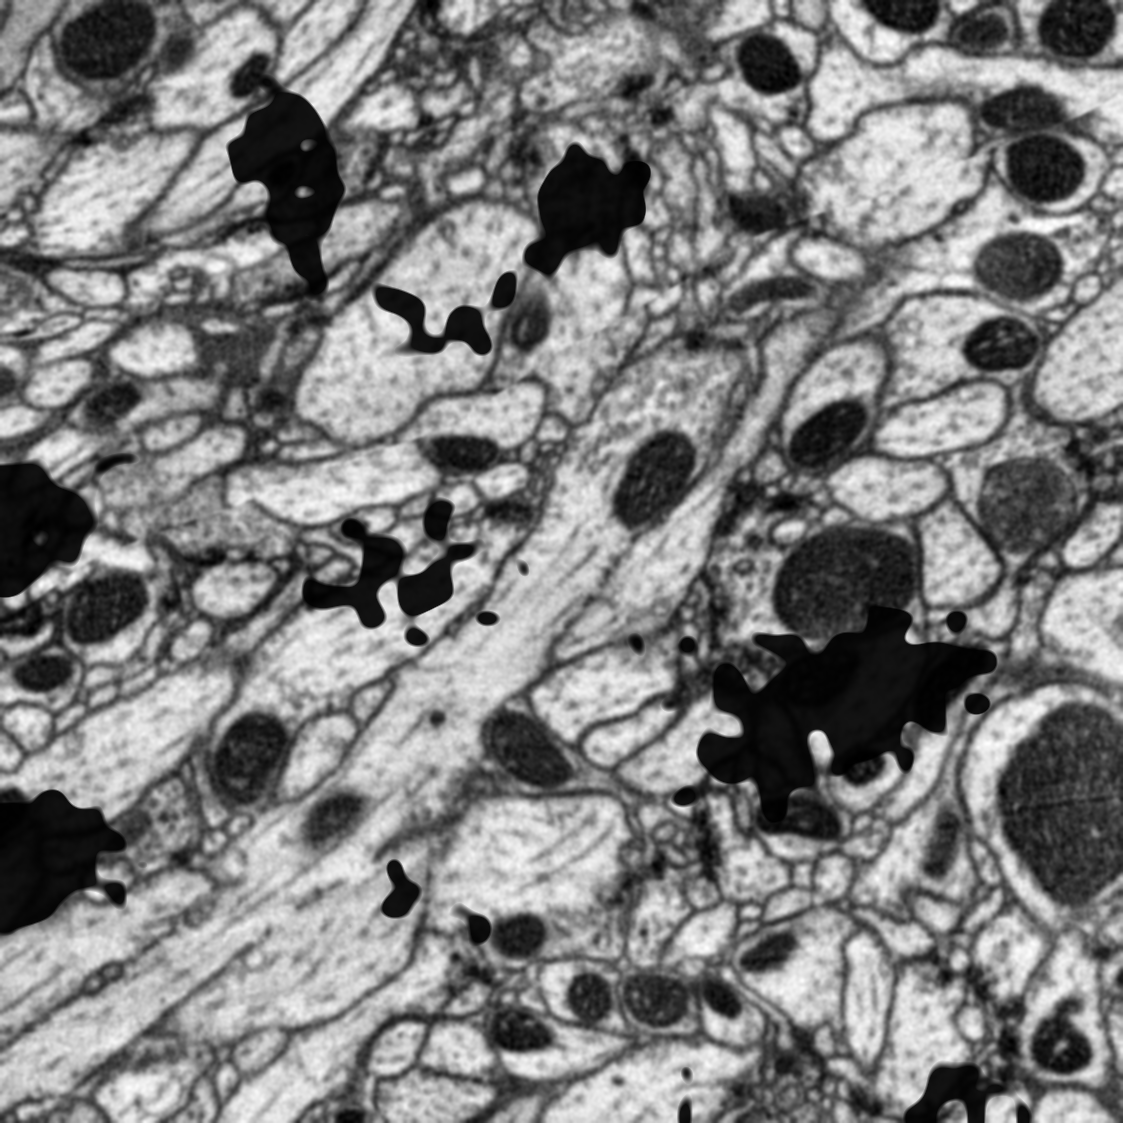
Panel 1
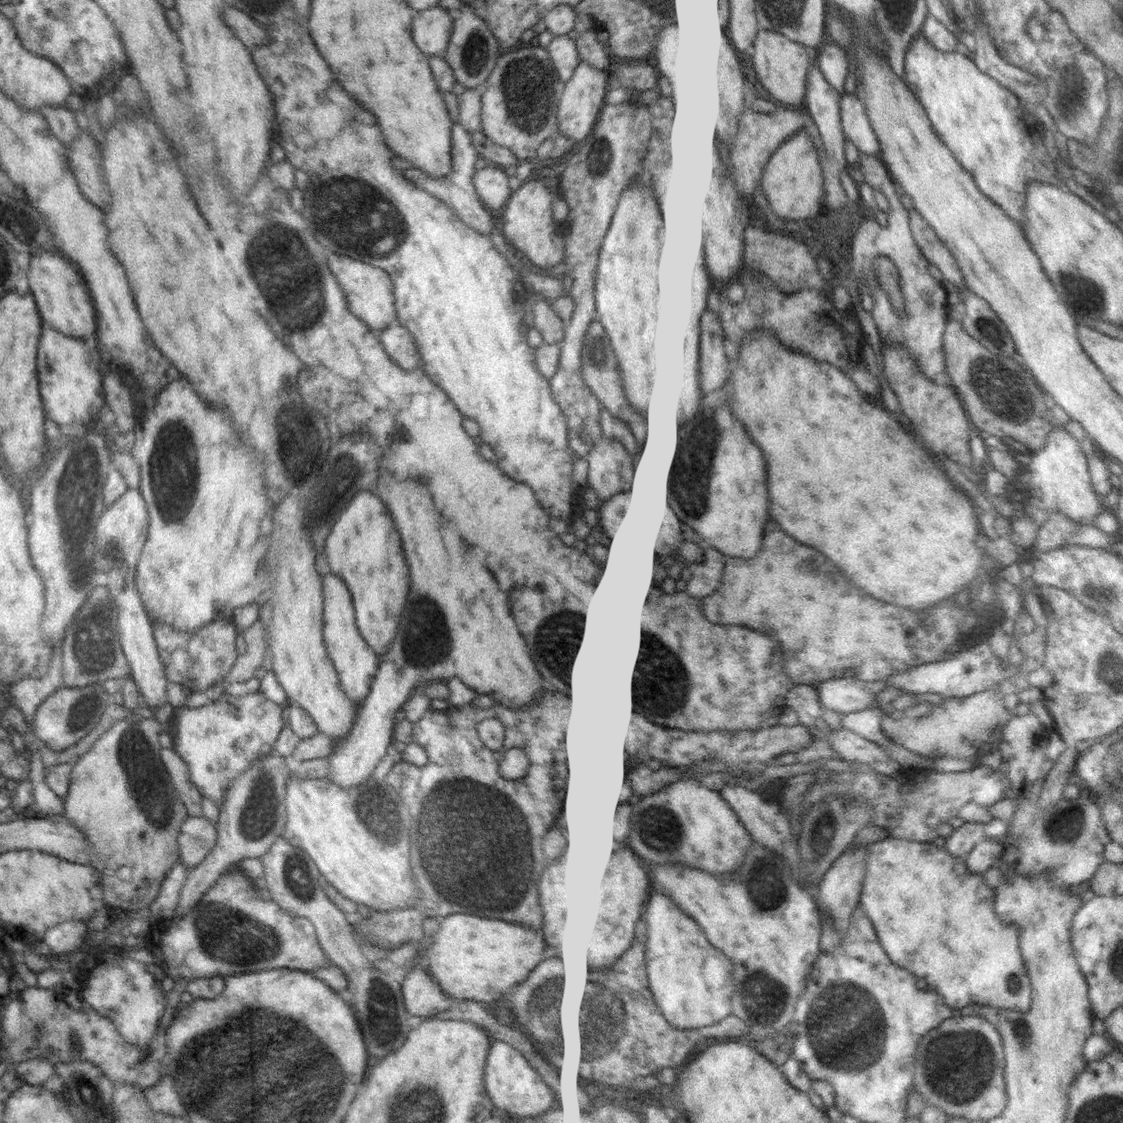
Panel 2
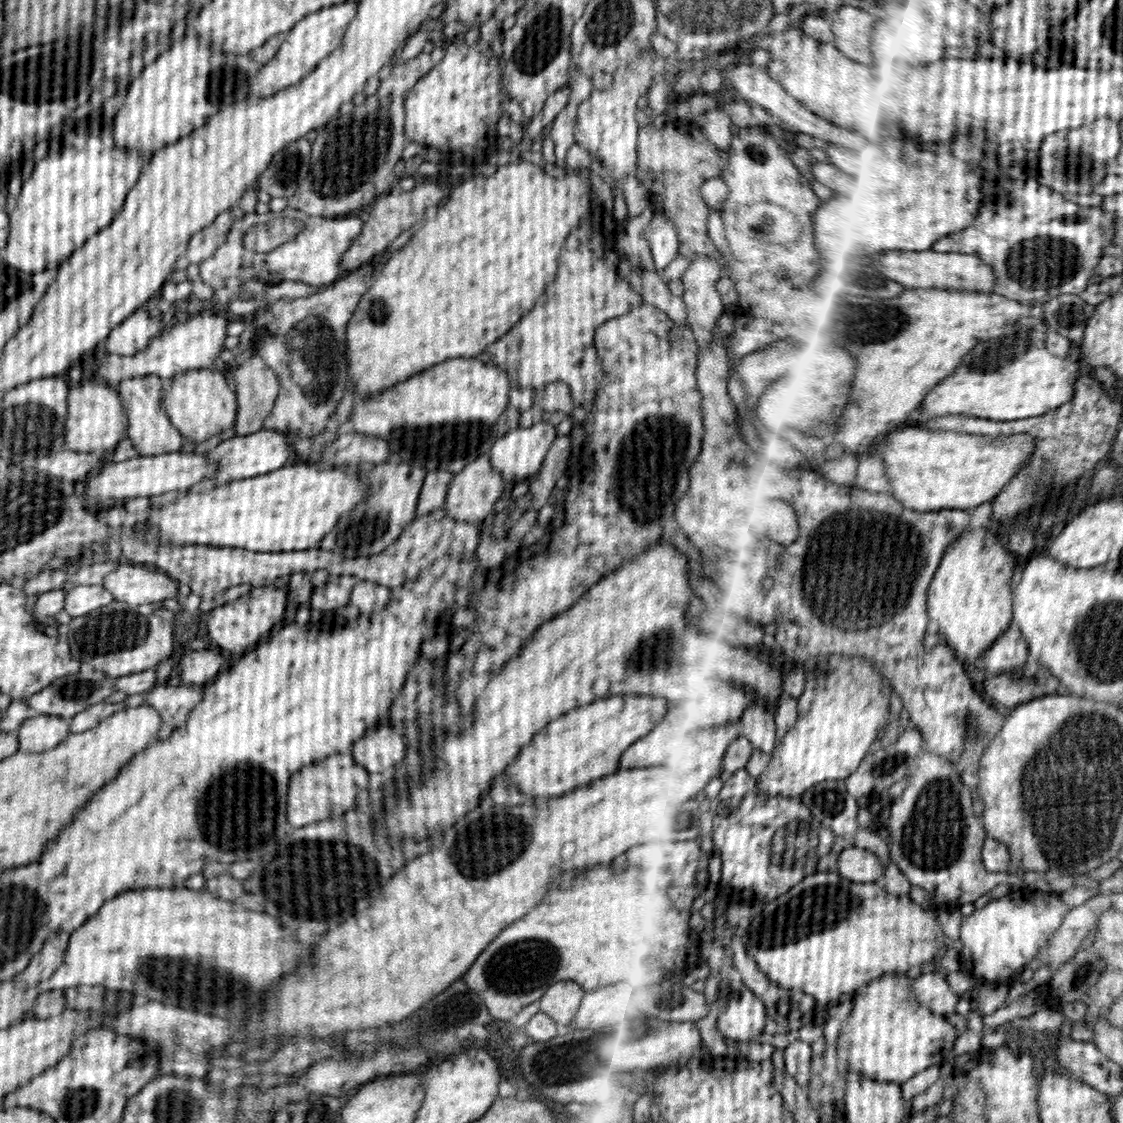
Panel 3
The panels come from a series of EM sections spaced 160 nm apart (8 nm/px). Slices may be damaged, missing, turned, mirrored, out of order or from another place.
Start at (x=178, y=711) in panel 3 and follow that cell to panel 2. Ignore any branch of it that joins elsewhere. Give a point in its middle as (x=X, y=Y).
(x=455, y=189)

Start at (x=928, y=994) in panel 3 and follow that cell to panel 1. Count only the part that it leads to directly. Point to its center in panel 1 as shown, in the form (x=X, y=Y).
(x=971, y=1021)

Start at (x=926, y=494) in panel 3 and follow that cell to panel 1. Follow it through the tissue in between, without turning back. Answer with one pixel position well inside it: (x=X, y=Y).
(x=886, y=490)

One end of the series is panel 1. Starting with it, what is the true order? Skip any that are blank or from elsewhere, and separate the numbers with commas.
1, 2, 3

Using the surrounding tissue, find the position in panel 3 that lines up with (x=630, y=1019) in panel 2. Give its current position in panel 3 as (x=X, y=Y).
(x=1037, y=437)

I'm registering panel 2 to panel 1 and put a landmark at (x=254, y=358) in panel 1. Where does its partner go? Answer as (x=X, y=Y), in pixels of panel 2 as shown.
(x=800, y=272)

